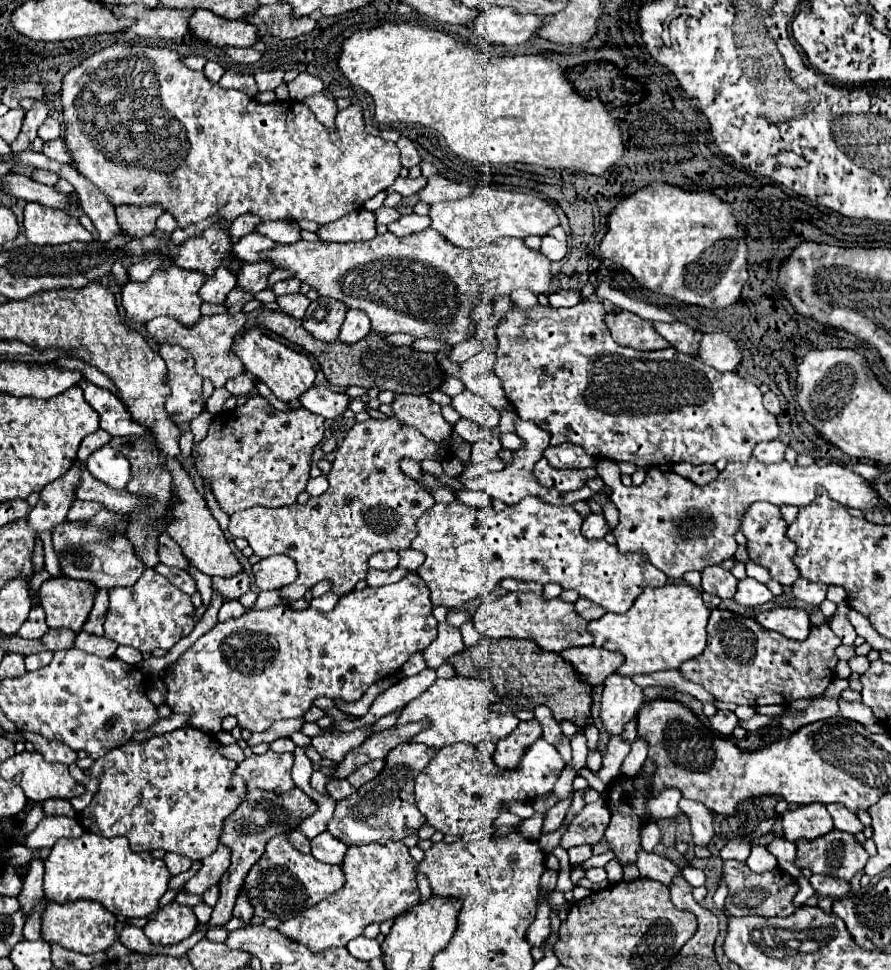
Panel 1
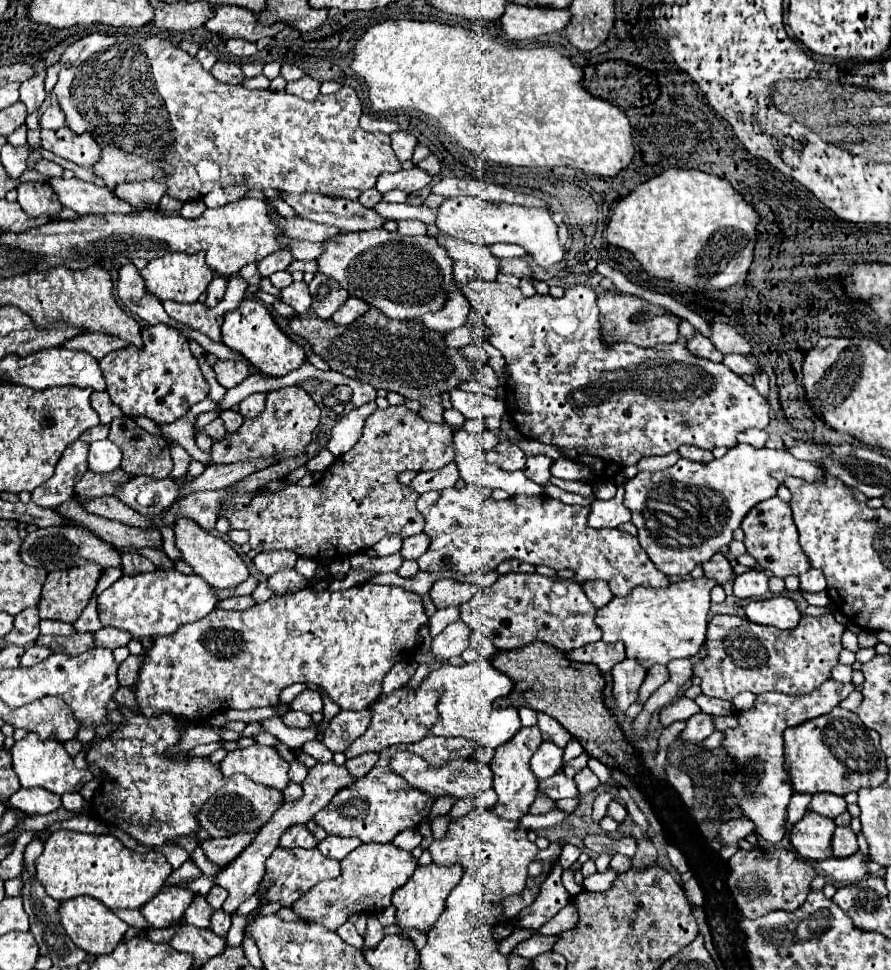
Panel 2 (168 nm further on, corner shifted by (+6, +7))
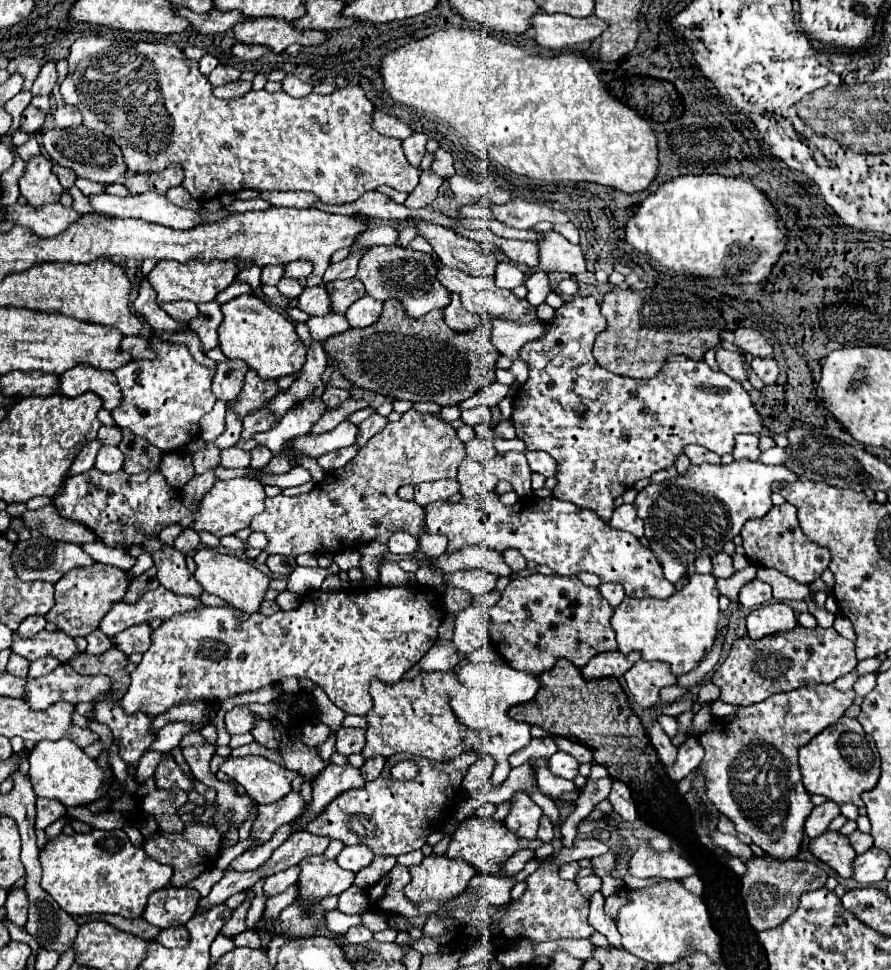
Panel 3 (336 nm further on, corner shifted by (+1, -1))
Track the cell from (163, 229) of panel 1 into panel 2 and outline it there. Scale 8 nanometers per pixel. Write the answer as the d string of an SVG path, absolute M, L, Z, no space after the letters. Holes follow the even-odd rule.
M167 194L159 200L159 204L161 204L159 208L161 208L163 214L165 214L165 212L167 212L167 214L179 214L179 210L181 210L181 206L183 206L179 200L175 200L175 198L167 196Z

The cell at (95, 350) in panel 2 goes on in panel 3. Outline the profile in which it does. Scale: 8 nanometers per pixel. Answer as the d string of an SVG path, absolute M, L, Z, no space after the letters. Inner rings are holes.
M126 336L120 342L120 350L128 352L134 360L142 360L142 358L154 358L154 352L148 350L148 340L142 336Z

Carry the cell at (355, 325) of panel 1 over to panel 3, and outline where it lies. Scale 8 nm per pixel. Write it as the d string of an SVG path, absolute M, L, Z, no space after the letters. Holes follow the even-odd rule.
M362 296L360 300L356 300L346 312L350 328L364 328L364 326L374 324L380 318L382 306L384 306L382 302L370 298L370 296Z

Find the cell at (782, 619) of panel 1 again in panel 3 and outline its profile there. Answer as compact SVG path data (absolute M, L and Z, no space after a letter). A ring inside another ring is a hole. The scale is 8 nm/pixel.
M776 602L752 610L746 618L746 626L750 638L764 638L770 634L794 630L798 626L798 618L788 604Z

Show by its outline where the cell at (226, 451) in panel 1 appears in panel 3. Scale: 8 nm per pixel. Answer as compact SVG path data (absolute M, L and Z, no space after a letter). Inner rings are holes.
M256 446L254 450L250 450L250 464L254 464L256 468L264 468L272 458L272 452L266 446Z

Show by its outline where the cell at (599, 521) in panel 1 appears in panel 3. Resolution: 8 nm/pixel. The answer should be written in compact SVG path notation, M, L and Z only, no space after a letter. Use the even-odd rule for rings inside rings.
M622 504L622 506L614 508L614 514L612 514L608 526L614 528L614 530L630 532L630 534L634 534L636 538L640 538L640 536L644 534L644 522L636 516L632 504Z

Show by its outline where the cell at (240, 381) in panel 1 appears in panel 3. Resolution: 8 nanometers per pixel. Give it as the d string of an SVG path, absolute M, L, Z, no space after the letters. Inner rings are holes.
M242 360L220 362L216 366L216 376L212 380L214 396L224 402L230 402L230 398L238 398L238 390L242 390L246 370L248 370L248 364Z

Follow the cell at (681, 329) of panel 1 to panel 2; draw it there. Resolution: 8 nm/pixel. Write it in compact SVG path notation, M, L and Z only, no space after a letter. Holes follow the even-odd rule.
M697 332L695 338L687 342L687 348L689 348L695 356L707 358L707 360L711 360L711 362L723 362L723 354L713 346L713 342L711 342L709 338L705 338L701 332Z

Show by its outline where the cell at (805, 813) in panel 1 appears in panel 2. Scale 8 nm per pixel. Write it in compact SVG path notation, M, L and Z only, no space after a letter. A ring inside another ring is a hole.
M805 814L789 834L793 848L805 860L827 860L833 856L831 838L835 832L835 822L831 818L821 818L819 814Z

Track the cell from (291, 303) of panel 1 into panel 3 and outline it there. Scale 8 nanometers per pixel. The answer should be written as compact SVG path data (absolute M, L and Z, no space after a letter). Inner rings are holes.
M324 286L304 288L298 296L298 308L308 316L324 316L330 312L330 300Z

